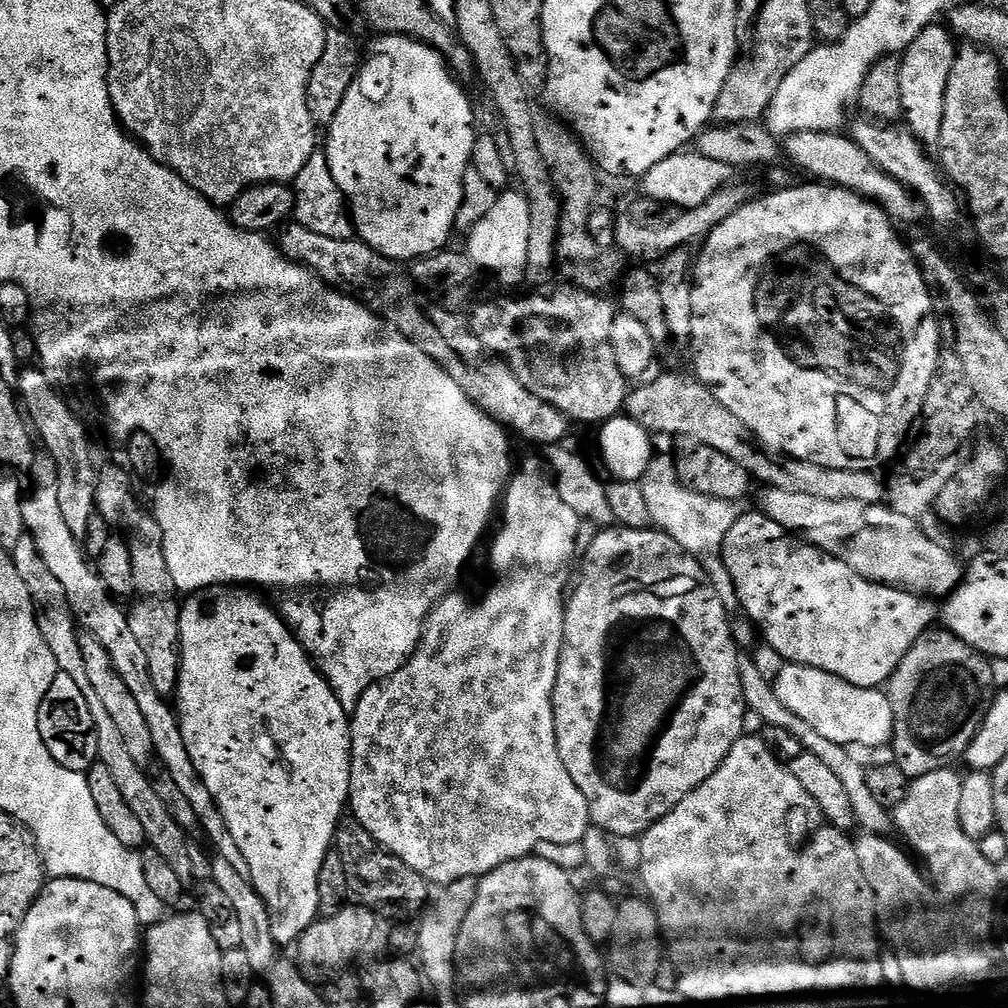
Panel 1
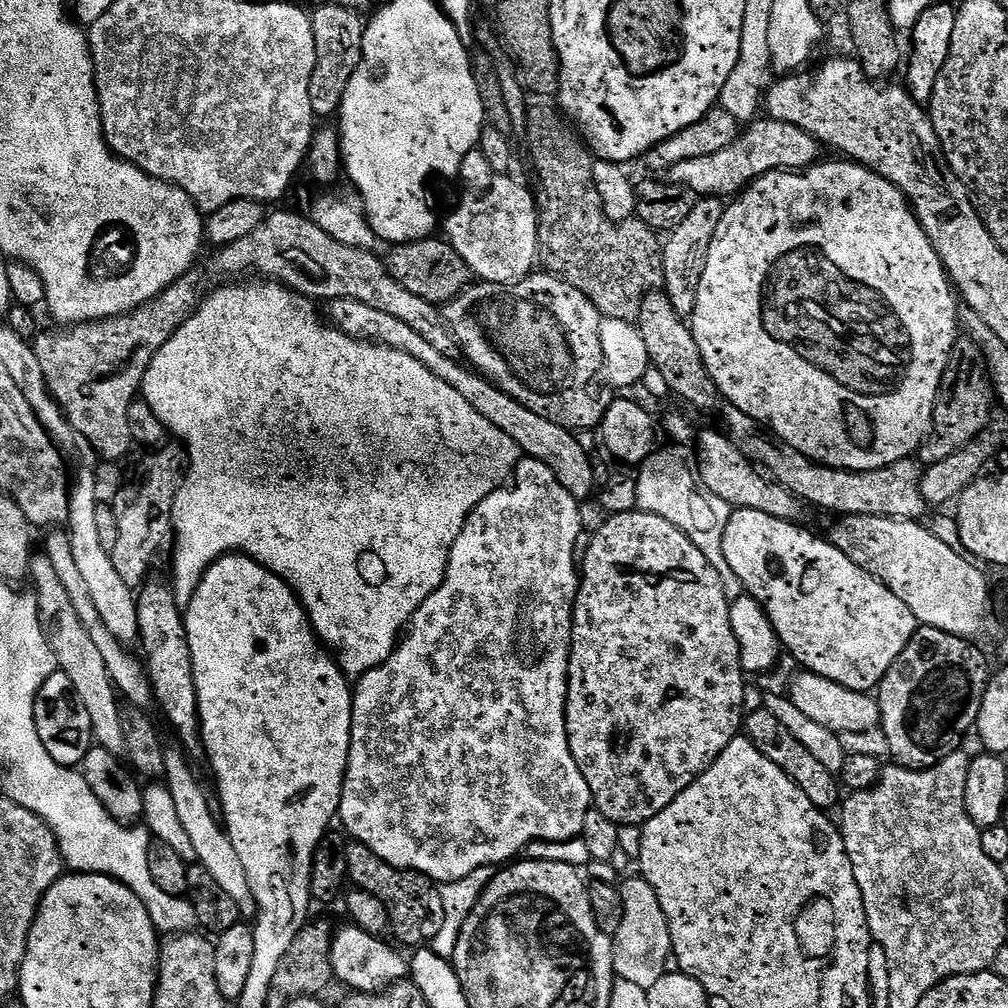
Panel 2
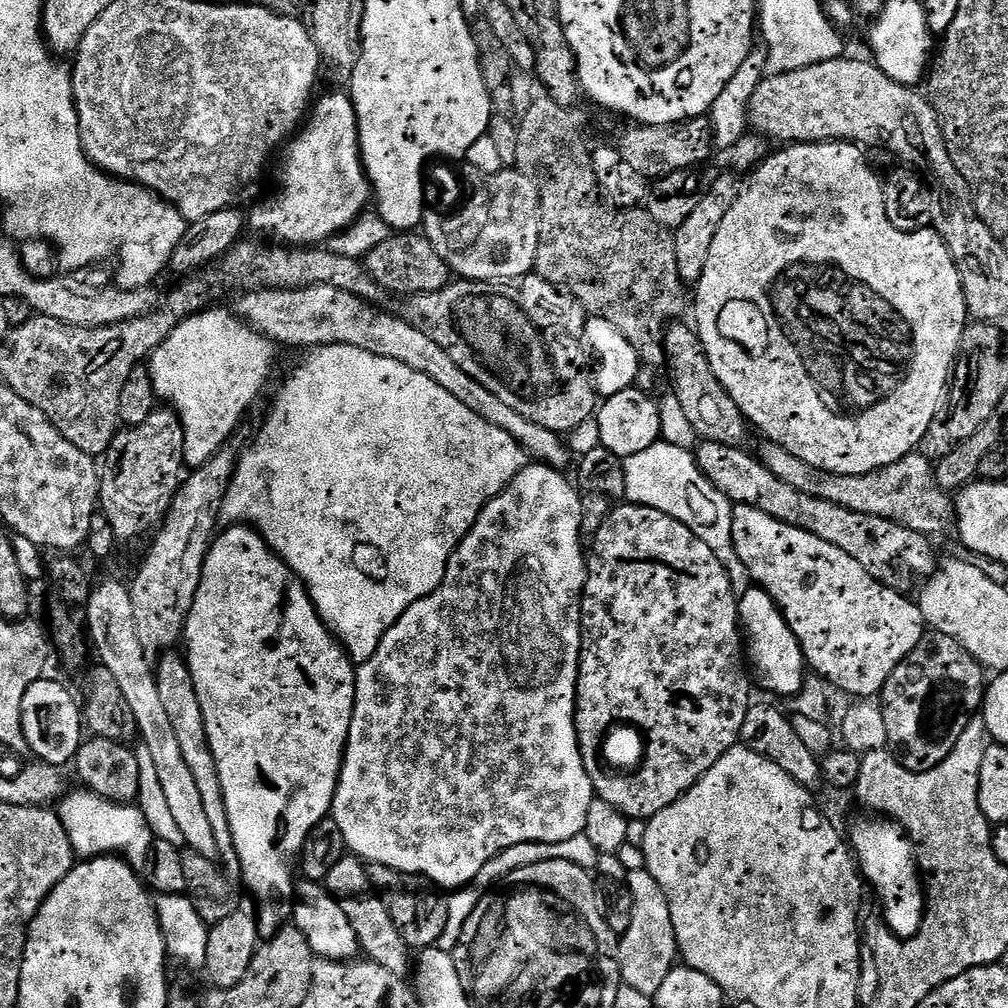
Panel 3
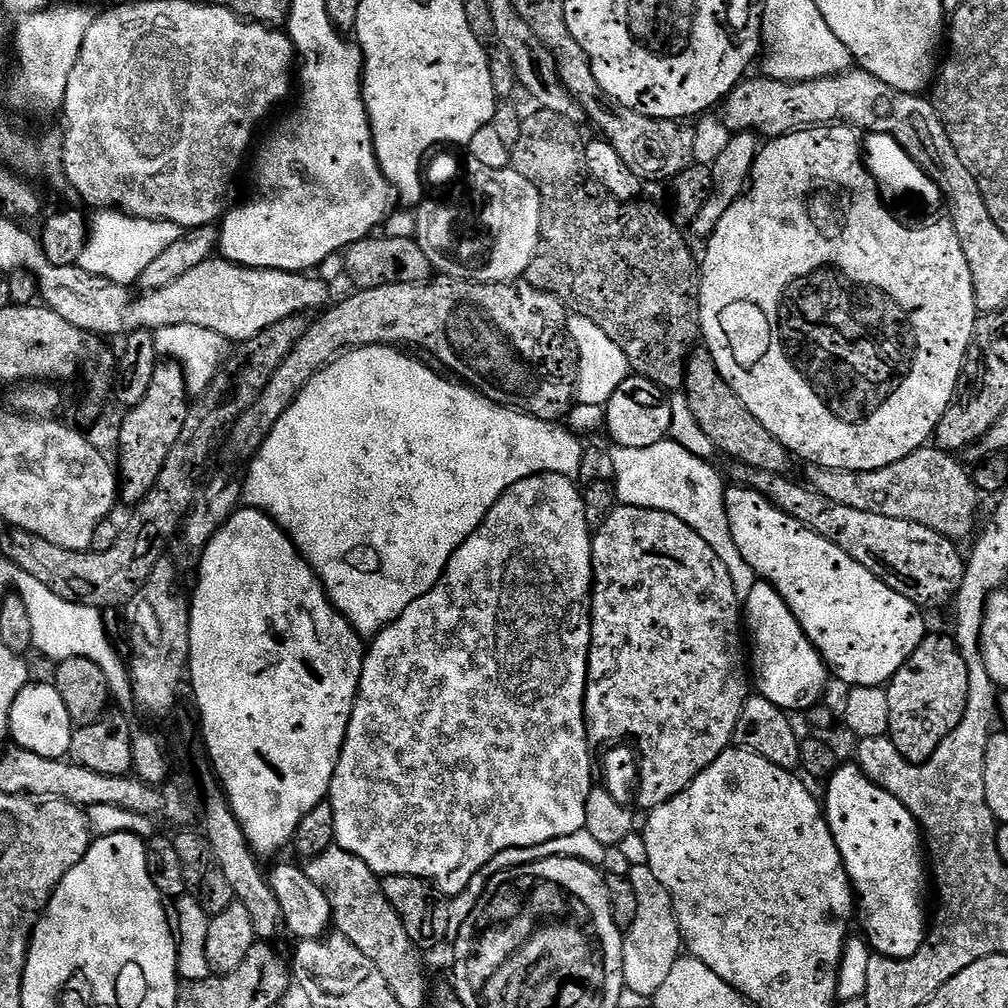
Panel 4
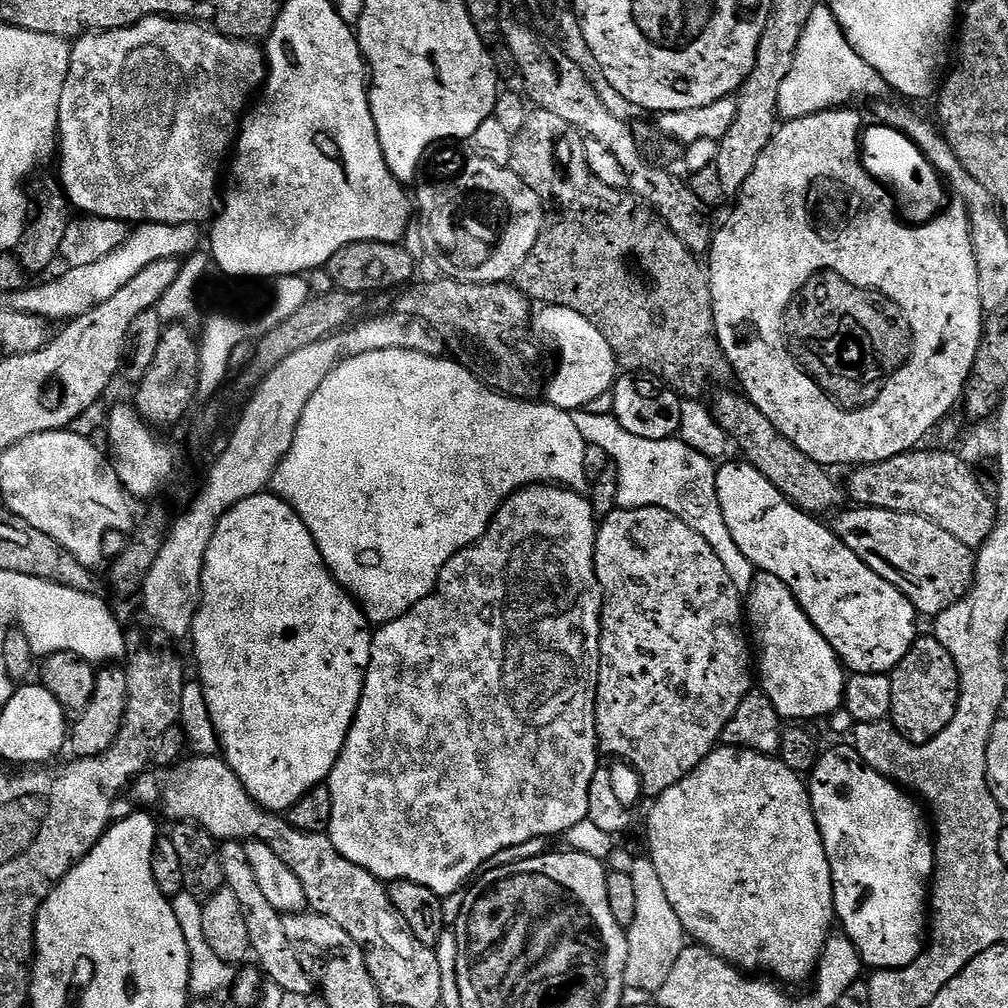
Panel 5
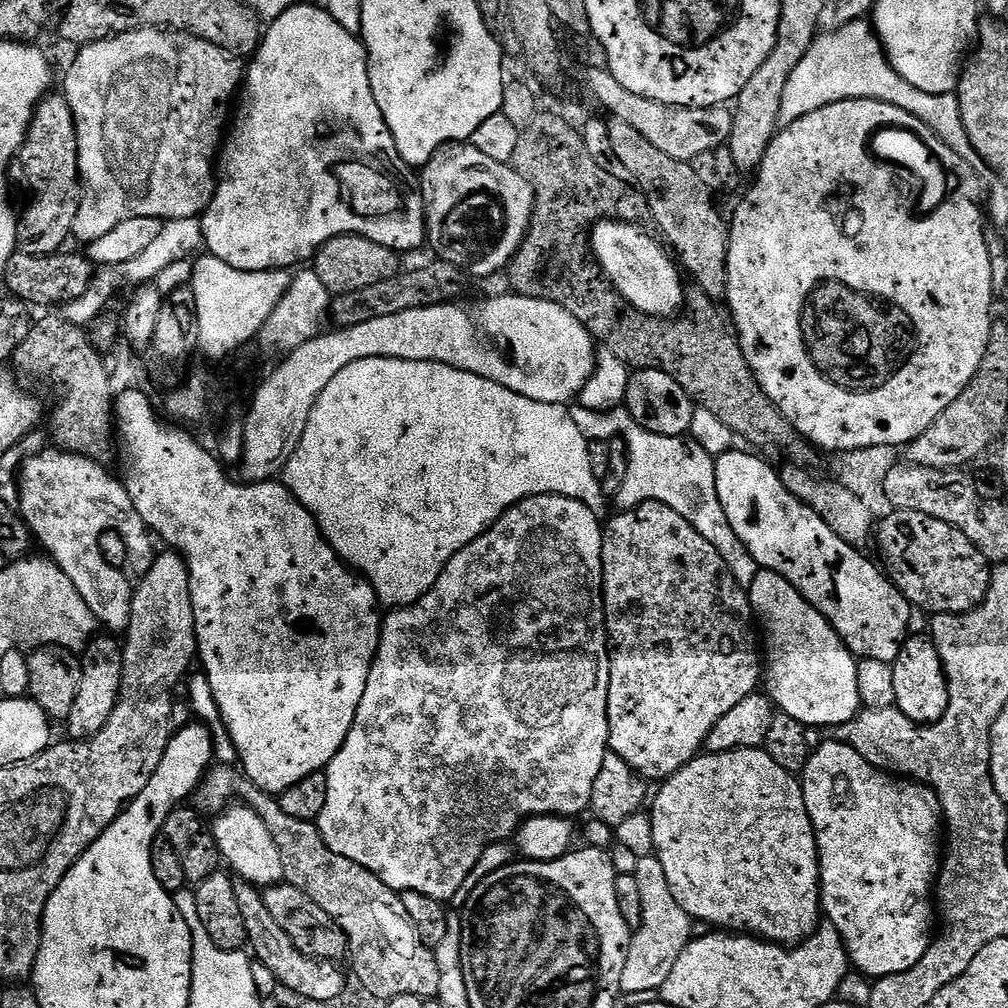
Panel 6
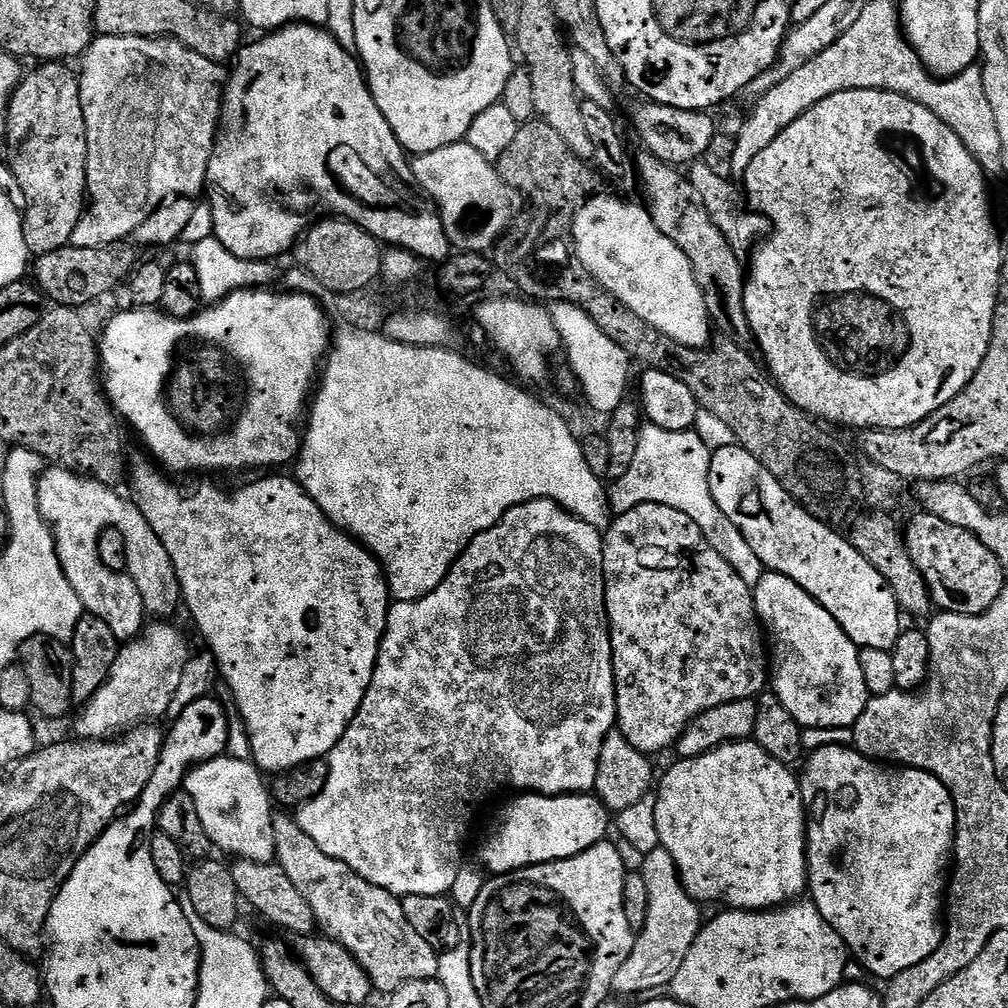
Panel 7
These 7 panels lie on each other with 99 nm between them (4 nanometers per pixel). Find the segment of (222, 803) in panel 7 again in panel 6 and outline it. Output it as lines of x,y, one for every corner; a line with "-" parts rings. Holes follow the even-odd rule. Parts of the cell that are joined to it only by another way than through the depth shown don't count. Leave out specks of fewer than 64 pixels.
236,802
225,808
213,820
216,821
211,821
210,824
212,836
216,840
223,863
239,879
250,882
261,890
271,888
273,884
279,884
285,879
282,854
278,854
278,846
274,846
274,838
270,838
266,822
262,822
262,818
258,818
258,814
252,808

